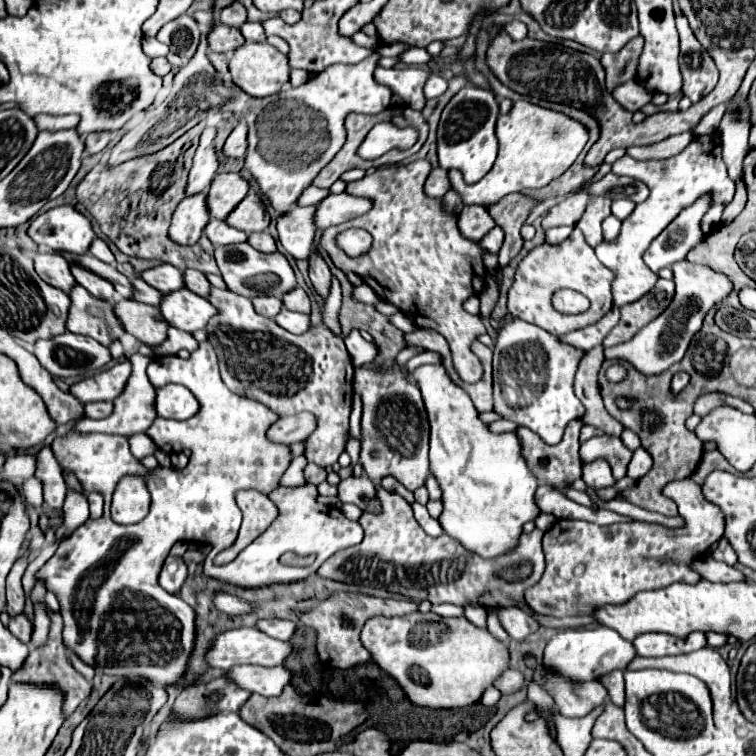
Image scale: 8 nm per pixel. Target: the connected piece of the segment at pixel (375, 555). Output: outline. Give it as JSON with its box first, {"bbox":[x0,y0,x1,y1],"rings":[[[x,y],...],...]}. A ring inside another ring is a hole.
{"bbox":[318,489,544,607],"rings":[[[380,489],[376,494],[380,499],[382,506],[382,515],[362,515],[360,525],[364,527],[364,539],[360,545],[344,549],[342,553],[334,553],[334,557],[330,557],[328,561],[324,561],[318,569],[318,575],[324,579],[332,579],[332,581],[342,581],[342,583],[352,583],[352,585],[368,585],[368,587],[384,587],[386,591],[392,593],[400,593],[406,597],[418,597],[422,599],[430,599],[434,605],[436,603],[452,603],[458,607],[466,607],[466,605],[482,605],[482,607],[522,607],[526,605],[524,601],[524,591],[532,585],[536,585],[544,573],[544,553],[542,553],[542,535],[544,531],[534,529],[532,533],[522,533],[522,539],[518,541],[518,545],[514,549],[510,549],[510,553],[504,553],[502,557],[494,557],[494,561],[490,559],[482,559],[476,553],[470,553],[468,549],[464,549],[456,539],[452,537],[428,537],[424,533],[424,529],[418,525],[418,521],[414,519],[414,511],[410,507],[410,503],[406,499],[402,499],[398,493],[394,491],[386,491]],[[530,559],[534,563],[534,571],[526,581],[518,581],[518,583],[506,583],[502,579],[496,579],[494,573],[502,567],[508,567],[512,563]]]}

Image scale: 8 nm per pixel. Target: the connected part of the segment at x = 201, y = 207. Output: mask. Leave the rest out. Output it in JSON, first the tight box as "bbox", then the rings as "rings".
{"bbox":[170,193,210,245],"rings":[[[206,193],[186,197],[172,215],[170,237],[178,245],[194,245],[202,237],[204,225],[210,221],[206,209]]]}

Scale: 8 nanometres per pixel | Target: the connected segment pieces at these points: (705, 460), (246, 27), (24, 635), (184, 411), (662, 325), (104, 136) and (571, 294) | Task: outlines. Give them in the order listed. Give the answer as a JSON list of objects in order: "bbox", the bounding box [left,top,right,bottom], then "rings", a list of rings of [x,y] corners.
[{"bbox":[691,450,741,485],"rings":[[[716,450],[703,452],[702,461],[700,461],[698,469],[694,471],[694,475],[691,476],[691,479],[694,479],[698,485],[702,485],[702,479],[704,479],[712,469],[722,469],[722,471],[730,471],[730,473],[733,474],[741,474],[737,472],[732,465],[728,465],[726,459]]]},{"bbox":[240,23,266,41],"rings":[[[244,23],[240,27],[242,35],[246,37],[246,41],[266,41],[266,33],[264,33],[264,27],[260,23]]]},{"bbox":[8,615,32,643],"rings":[[[18,615],[14,619],[10,619],[10,625],[8,625],[10,633],[22,643],[28,643],[30,635],[32,635],[32,627],[30,627],[30,621],[24,617],[24,615]]]},{"bbox":[156,385,200,419],"rings":[[[166,385],[156,391],[156,411],[166,419],[190,419],[198,413],[200,405],[194,393],[184,385]]]},{"bbox":[604,261,734,375],"rings":[[[680,261],[680,263],[672,265],[672,271],[674,271],[674,283],[676,283],[676,295],[674,295],[672,303],[662,311],[660,317],[650,321],[630,341],[604,349],[606,359],[626,361],[644,375],[664,373],[666,369],[670,369],[670,365],[682,361],[692,337],[700,331],[706,313],[734,291],[732,281],[722,271],[716,271],[702,263]]]},{"bbox":[84,131,110,155],"rings":[[[104,131],[104,133],[90,133],[86,139],[84,139],[84,145],[86,145],[86,155],[94,155],[98,151],[102,151],[110,141],[110,133]]]},{"bbox":[552,289,590,313],"rings":[[[570,289],[556,291],[552,297],[552,303],[560,313],[582,313],[590,307],[588,297],[584,297],[578,291],[570,291]]]}]

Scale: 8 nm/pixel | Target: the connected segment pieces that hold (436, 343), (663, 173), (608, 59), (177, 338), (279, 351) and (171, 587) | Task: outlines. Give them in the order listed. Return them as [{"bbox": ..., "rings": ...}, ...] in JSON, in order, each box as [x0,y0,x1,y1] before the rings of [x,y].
[{"bbox":[406,329,458,379],"rings":[[[418,329],[414,333],[408,333],[406,339],[408,339],[410,345],[418,345],[418,347],[424,347],[428,351],[438,351],[442,355],[442,359],[444,359],[442,365],[448,369],[448,375],[452,375],[452,379],[458,377],[458,373],[456,373],[456,369],[452,365],[450,347],[446,345],[446,339],[438,331],[434,331],[434,329]]]},{"bbox":[596,131,734,307],"rings":[[[718,131],[694,137],[694,141],[690,141],[690,145],[682,149],[682,153],[668,157],[666,161],[636,161],[630,155],[624,155],[612,165],[612,173],[640,179],[650,187],[648,201],[636,205],[630,217],[622,221],[618,237],[614,241],[602,241],[596,247],[598,259],[616,273],[616,279],[612,281],[612,295],[614,305],[622,307],[626,303],[638,301],[638,297],[646,295],[660,279],[656,273],[648,269],[648,265],[644,265],[642,255],[648,249],[648,245],[662,233],[662,229],[666,229],[666,225],[684,207],[692,205],[706,191],[714,191],[714,199],[718,203],[730,203],[734,197],[734,181],[728,177],[726,165],[722,161]]]},{"bbox":[602,37,642,91],"rings":[[[634,37],[618,53],[602,55],[602,65],[606,69],[606,81],[608,81],[610,91],[622,81],[636,79],[640,53],[642,53],[642,41],[640,37]]]},{"bbox":[156,327,198,355],"rings":[[[170,327],[166,341],[164,341],[160,347],[156,347],[156,353],[158,353],[158,355],[176,355],[180,349],[194,351],[196,347],[198,347],[198,341],[194,339],[192,333],[186,333],[186,331],[182,331],[182,329]]]},{"bbox":[208,289,354,467],"rings":[[[212,289],[210,303],[220,309],[218,315],[214,315],[208,325],[208,341],[214,345],[220,361],[220,373],[226,387],[238,395],[262,401],[266,407],[270,407],[274,413],[282,415],[294,415],[294,413],[314,413],[318,419],[318,429],[306,439],[306,457],[308,461],[330,467],[338,461],[340,453],[346,447],[348,439],[348,417],[352,407],[352,379],[354,379],[354,365],[350,359],[350,353],[346,351],[344,337],[334,335],[326,325],[310,327],[302,335],[294,335],[282,327],[274,319],[262,317],[254,311],[254,305],[248,297],[242,297],[232,291],[224,289]]]},{"bbox":[160,555,188,593],"rings":[[[168,555],[168,559],[164,561],[164,567],[162,567],[162,573],[160,573],[160,585],[168,593],[178,593],[182,583],[186,581],[186,577],[188,577],[188,569],[186,569],[184,559]]]}]

